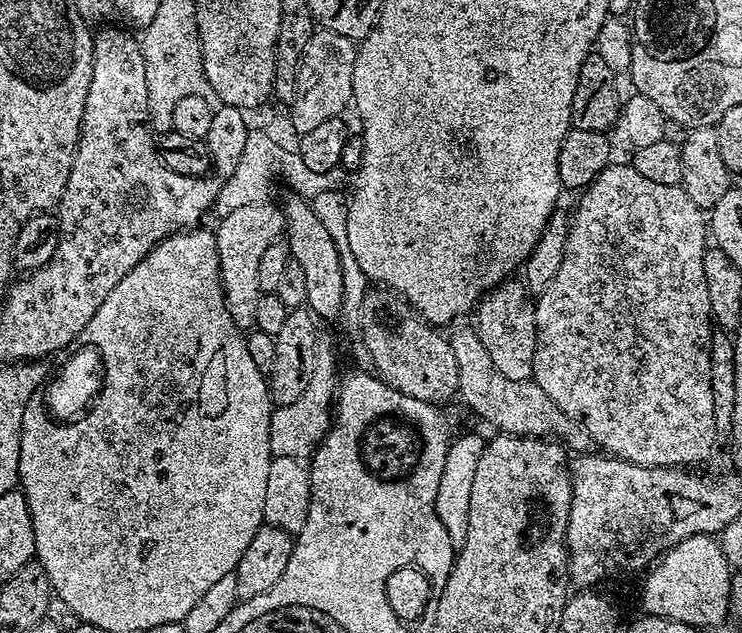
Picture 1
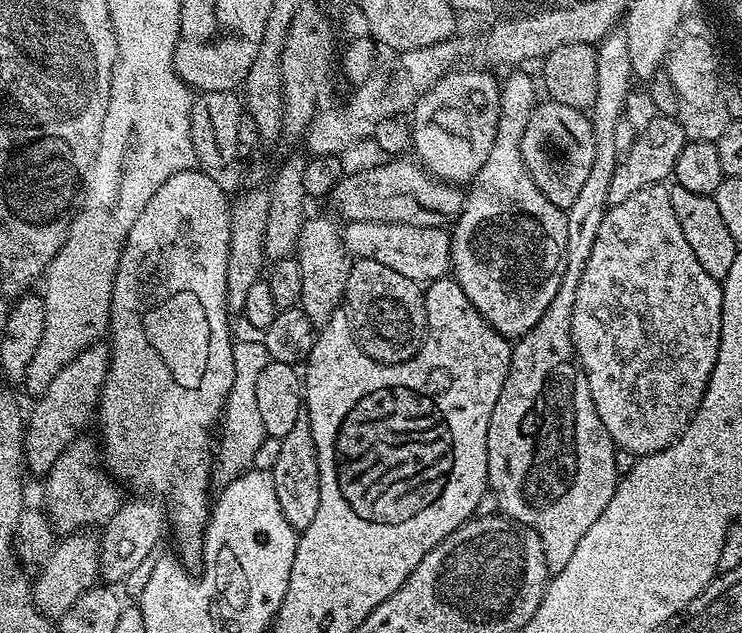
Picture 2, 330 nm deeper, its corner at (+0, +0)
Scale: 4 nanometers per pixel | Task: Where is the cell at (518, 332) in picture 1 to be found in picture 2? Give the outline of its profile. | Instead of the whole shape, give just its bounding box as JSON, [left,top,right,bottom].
[450,70,566,338]

